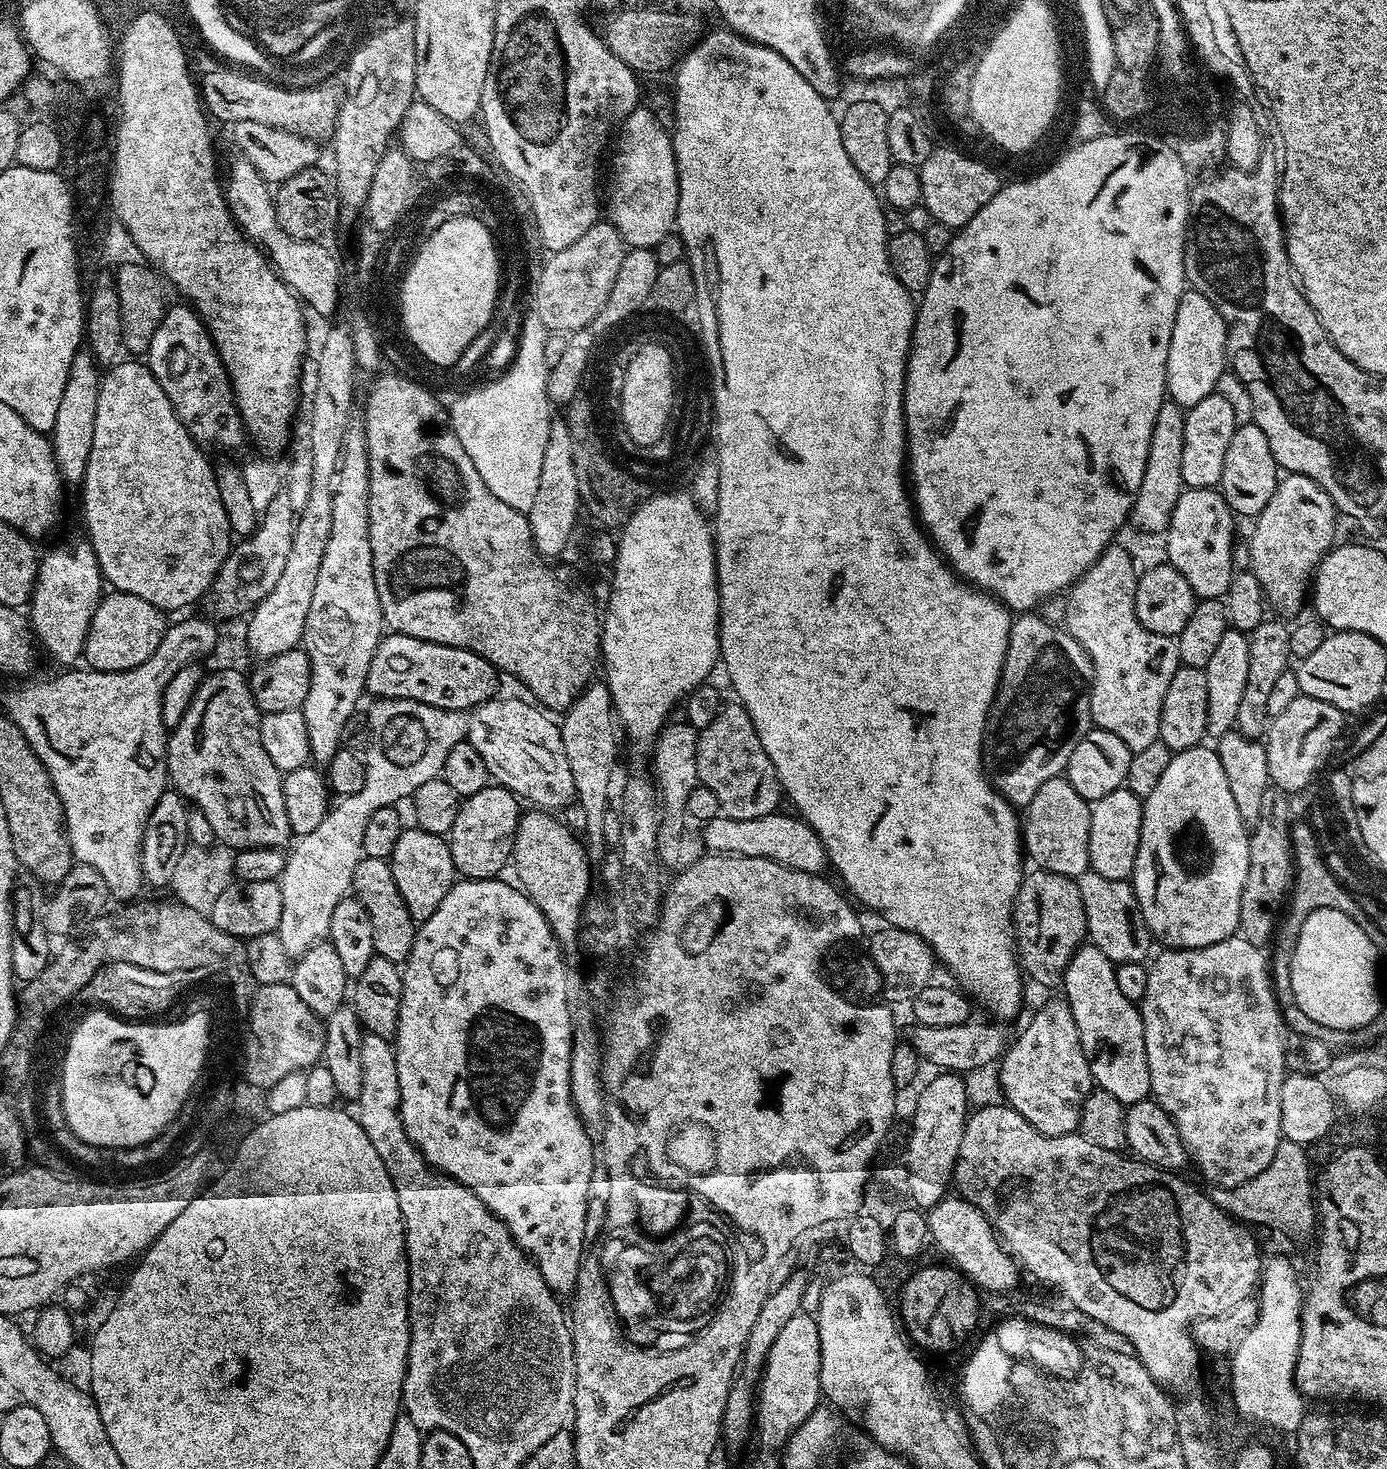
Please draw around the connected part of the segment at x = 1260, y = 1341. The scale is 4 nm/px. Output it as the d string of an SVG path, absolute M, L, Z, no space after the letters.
M1267 1257L1261 1265L1258 1281L1257 1318L1230 1354L1231 1394L1238 1414L1288 1434L1296 1432L1306 1414L1305 1397L1295 1384L1303 1289L1293 1264L1286 1257Z

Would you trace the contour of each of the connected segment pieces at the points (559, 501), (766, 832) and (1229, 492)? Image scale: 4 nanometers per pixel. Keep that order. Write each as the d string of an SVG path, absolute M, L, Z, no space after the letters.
M563 419L552 420L550 434L546 438L546 454L542 454L542 474L538 474L538 490L534 494L534 506L526 513L534 538L534 546L545 558L560 558L572 531L576 528L576 515L581 515L582 505L578 494L578 477L574 474L574 442L570 442L570 430Z
M775 811L769 816L745 820L732 820L726 815L713 818L703 825L704 844L708 847L705 849L712 854L766 858L799 872L823 873L823 868L827 869L829 862L818 833L795 815L780 815L779 811Z
M1244 422L1239 425L1230 438L1230 446L1226 450L1226 459L1222 462L1222 478L1218 491L1226 498L1237 517L1249 516L1255 518L1270 502L1270 494L1274 494L1278 483L1278 465L1270 450L1270 442L1266 442L1266 434L1255 422Z

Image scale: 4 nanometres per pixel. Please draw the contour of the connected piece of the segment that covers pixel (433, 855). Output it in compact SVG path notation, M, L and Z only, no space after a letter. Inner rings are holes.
M415 826L405 827L404 833L398 838L398 846L394 846L390 863L394 882L398 882L398 894L402 894L406 910L410 910L412 919L417 922L430 918L430 914L438 910L438 902L446 898L458 876L447 839Z

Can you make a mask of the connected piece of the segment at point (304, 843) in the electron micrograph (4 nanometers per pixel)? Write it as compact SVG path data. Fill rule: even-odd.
M378 698L372 703L368 708L369 741L364 750L364 764L367 766L365 785L357 794L339 797L329 807L321 825L313 833L299 837L285 857L284 872L278 882L282 890L278 935L282 938L286 954L293 958L306 954L306 950L327 937L334 906L351 891L354 869L364 855L363 831L370 822L370 815L375 810L399 805L400 800L409 799L423 782L435 779L443 771L446 755L456 744L467 739L469 715L465 711L446 711L412 699Z

